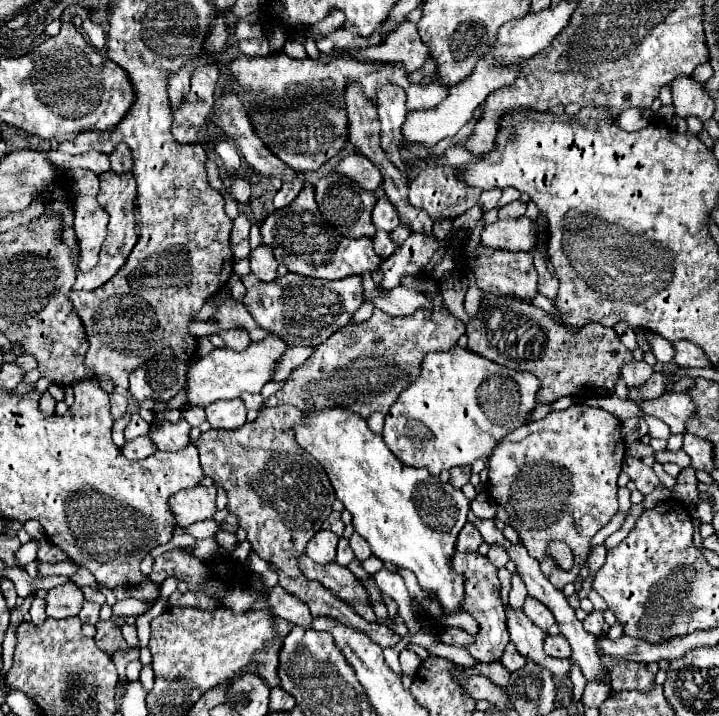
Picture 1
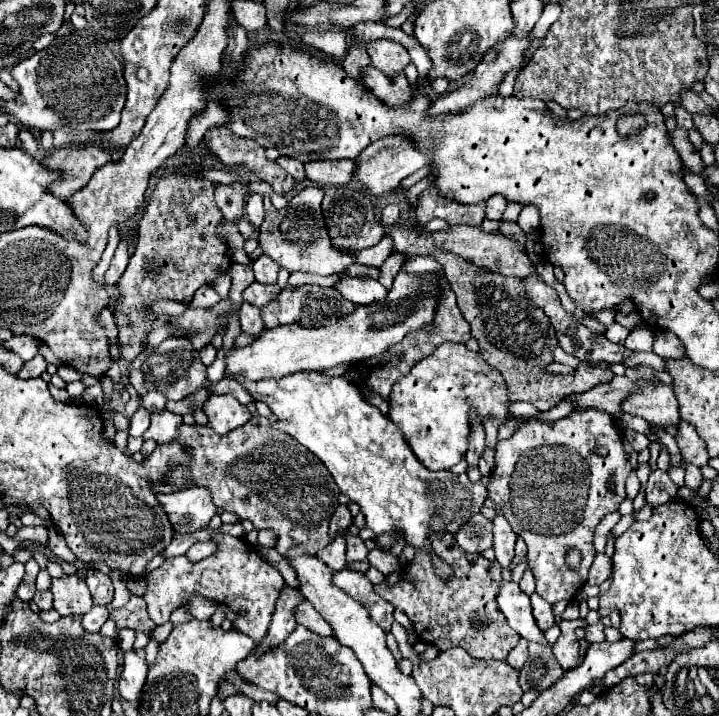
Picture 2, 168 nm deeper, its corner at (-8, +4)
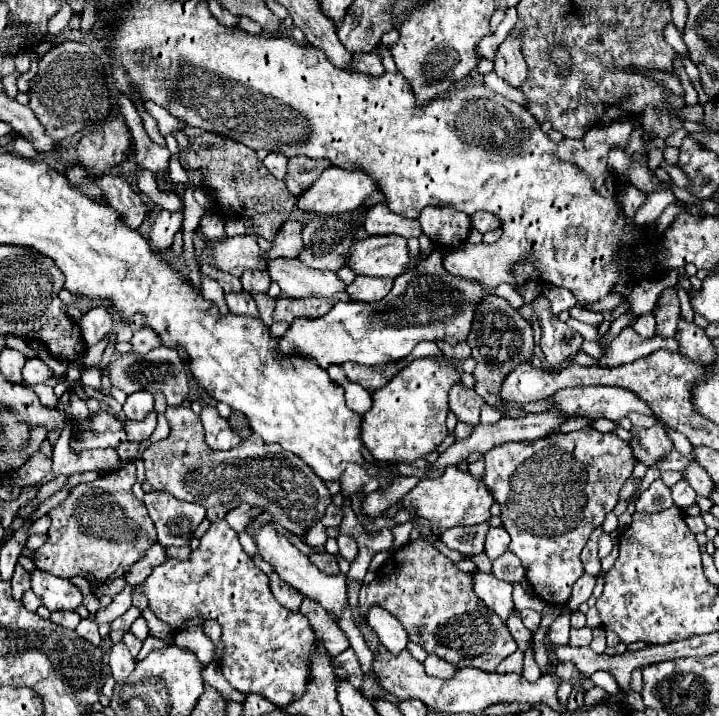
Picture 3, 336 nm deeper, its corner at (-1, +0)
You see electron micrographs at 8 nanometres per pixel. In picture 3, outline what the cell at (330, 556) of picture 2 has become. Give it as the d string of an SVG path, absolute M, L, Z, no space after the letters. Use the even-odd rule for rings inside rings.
M313 553L309 555L309 559L327 575L339 575L339 565L337 565L337 555L329 555L329 553Z

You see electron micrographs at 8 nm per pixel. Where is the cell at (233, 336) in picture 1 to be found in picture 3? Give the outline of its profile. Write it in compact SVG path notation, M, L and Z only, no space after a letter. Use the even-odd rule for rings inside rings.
M225 293L225 301L235 315L249 315L253 319L259 319L259 309L249 293Z

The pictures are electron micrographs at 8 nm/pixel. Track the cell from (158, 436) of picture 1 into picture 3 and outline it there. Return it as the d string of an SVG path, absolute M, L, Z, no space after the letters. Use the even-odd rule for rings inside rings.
M151 411L151 415L147 419L143 419L143 421L127 421L125 423L127 439L141 443L143 439L151 437L155 425L157 425L157 411Z

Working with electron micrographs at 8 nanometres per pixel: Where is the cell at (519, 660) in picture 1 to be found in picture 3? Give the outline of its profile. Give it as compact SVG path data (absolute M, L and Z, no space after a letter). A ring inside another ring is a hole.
M515 651L513 655L505 657L499 667L497 667L499 673L523 673L523 651Z

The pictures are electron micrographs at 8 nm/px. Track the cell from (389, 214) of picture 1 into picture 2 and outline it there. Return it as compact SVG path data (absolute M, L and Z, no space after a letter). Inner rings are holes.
M386 205L382 209L382 225L394 227L398 223L398 205Z

